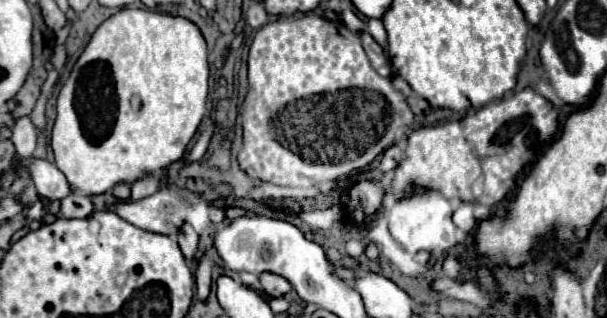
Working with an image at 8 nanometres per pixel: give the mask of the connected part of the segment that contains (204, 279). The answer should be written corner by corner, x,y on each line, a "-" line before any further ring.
199,261
197,271
195,271
195,281
197,281
197,297
207,299
209,289
211,289
211,261

